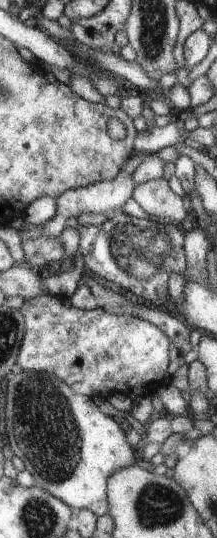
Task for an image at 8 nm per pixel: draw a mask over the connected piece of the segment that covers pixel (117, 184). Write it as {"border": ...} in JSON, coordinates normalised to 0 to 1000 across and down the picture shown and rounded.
{"border":[[[622,281],[622,288],[594,288],[594,296],[576,299],[576,307],[558,310],[558,318],[539,323],[539,329],[516,335],[461,336],[447,340],[424,340],[373,349],[336,349],[318,355],[300,355],[290,362],[263,366],[253,379],[263,381],[263,396],[253,403],[203,414],[198,418],[147,418],[134,416],[134,426],[101,426],[88,435],[101,444],[171,444],[171,441],[198,439],[253,439],[267,441],[290,431],[300,416],[318,403],[364,403],[382,396],[484,396],[484,400],[521,400],[544,396],[539,388],[558,388],[594,368],[608,366],[618,353],[622,336],[613,336],[613,322],[622,314],[650,307],[650,299],[631,296],[641,284],[668,284],[668,281]]]}

